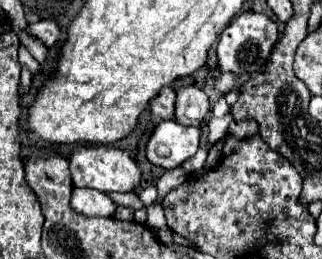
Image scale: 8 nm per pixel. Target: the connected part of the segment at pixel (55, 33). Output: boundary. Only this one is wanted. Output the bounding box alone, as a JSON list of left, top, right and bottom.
[26,19,60,47]

